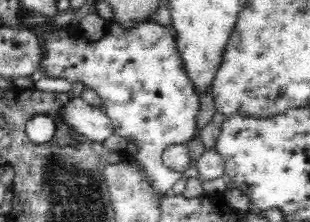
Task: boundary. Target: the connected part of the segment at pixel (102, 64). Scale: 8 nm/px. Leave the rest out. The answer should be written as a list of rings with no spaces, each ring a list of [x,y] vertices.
[[[108,21],[105,34],[99,41],[86,42],[79,30],[73,27],[52,26],[52,30],[40,30],[43,57],[40,69],[46,70],[50,78],[66,78],[68,82],[84,82],[100,96],[105,113],[112,121],[114,132],[136,146],[134,157],[140,162],[149,184],[162,194],[170,194],[172,186],[182,174],[163,163],[163,152],[174,144],[185,144],[196,134],[196,114],[200,114],[200,93],[196,93],[192,81],[184,71],[184,62],[176,50],[172,29],[158,23],[142,23],[131,31],[122,29],[118,23]]]

